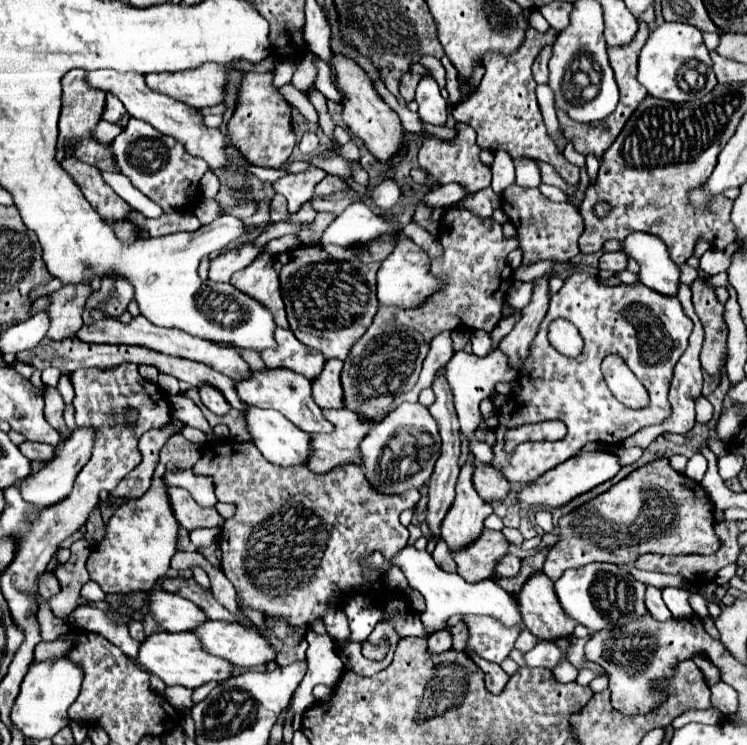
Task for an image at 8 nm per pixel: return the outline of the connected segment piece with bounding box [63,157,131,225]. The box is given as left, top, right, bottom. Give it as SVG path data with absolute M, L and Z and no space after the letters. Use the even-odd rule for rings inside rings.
M69 157L63 161L63 169L75 179L75 183L81 187L85 199L109 225L113 225L115 217L125 219L125 215L131 207L103 181L101 171L97 167L87 165L75 157Z

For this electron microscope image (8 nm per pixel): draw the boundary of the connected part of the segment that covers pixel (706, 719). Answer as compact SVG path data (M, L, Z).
M711 707L711 709L707 709L707 711L687 711L687 713L683 713L683 715L679 715L673 723L671 723L671 727L673 729L679 729L679 727L683 727L683 725L687 725L687 723L705 723L705 725L715 725L715 723L719 723L721 721L721 713L719 713L719 709L715 709L715 707Z

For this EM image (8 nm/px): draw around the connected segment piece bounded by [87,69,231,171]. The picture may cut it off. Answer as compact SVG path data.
M101 69L101 71L89 71L89 77L87 77L87 83L97 87L97 89L103 89L105 93L111 91L113 95L117 95L121 99L121 103L125 105L127 113L135 119L141 119L145 123L149 123L151 127L155 127L159 133L163 135L169 135L173 139L177 139L179 143L183 143L183 147L195 155L195 157L201 157L203 161L207 161L207 165L215 171L215 169L229 169L231 165L231 159L227 155L227 147L231 145L227 141L227 137L219 131L219 129L211 129L203 123L203 115L177 101L177 99L171 99L167 95L161 95L153 89L147 87L143 75L139 73L133 73L133 71L127 71L127 73L119 73L119 71L111 71L111 69Z

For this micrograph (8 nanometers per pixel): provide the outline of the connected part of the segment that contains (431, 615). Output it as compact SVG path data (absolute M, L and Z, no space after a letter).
M413 545L403 547L397 555L393 555L391 559L385 559L379 551L367 555L365 559L361 559L361 567L365 567L367 571L387 571L391 567L399 567L409 585L413 589L417 589L425 601L427 601L427 609L421 613L421 621L425 623L425 631L429 631L429 635L441 631L447 627L449 617L453 615L491 615L495 619L499 619L501 623L505 623L507 627L513 627L521 621L521 615L517 613L517 605L511 593L507 593L505 589L501 589L495 581L487 579L481 583L467 583L461 575L457 573L447 573L441 567L435 565L433 557L427 551L419 551Z

